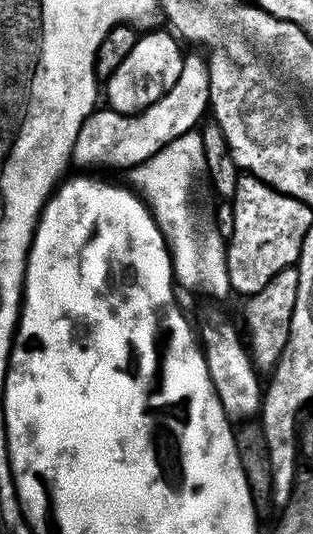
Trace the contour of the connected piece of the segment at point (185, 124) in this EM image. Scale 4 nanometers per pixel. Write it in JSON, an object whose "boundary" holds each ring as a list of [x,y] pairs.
{"boundary":[[[188,55],[183,72],[176,84],[162,100],[135,116],[121,115],[110,108],[103,108],[88,118],[74,150],[76,165],[83,168],[109,166],[130,168],[146,163],[171,142],[196,131],[199,122],[210,111],[210,72],[208,61],[201,55]]]}

